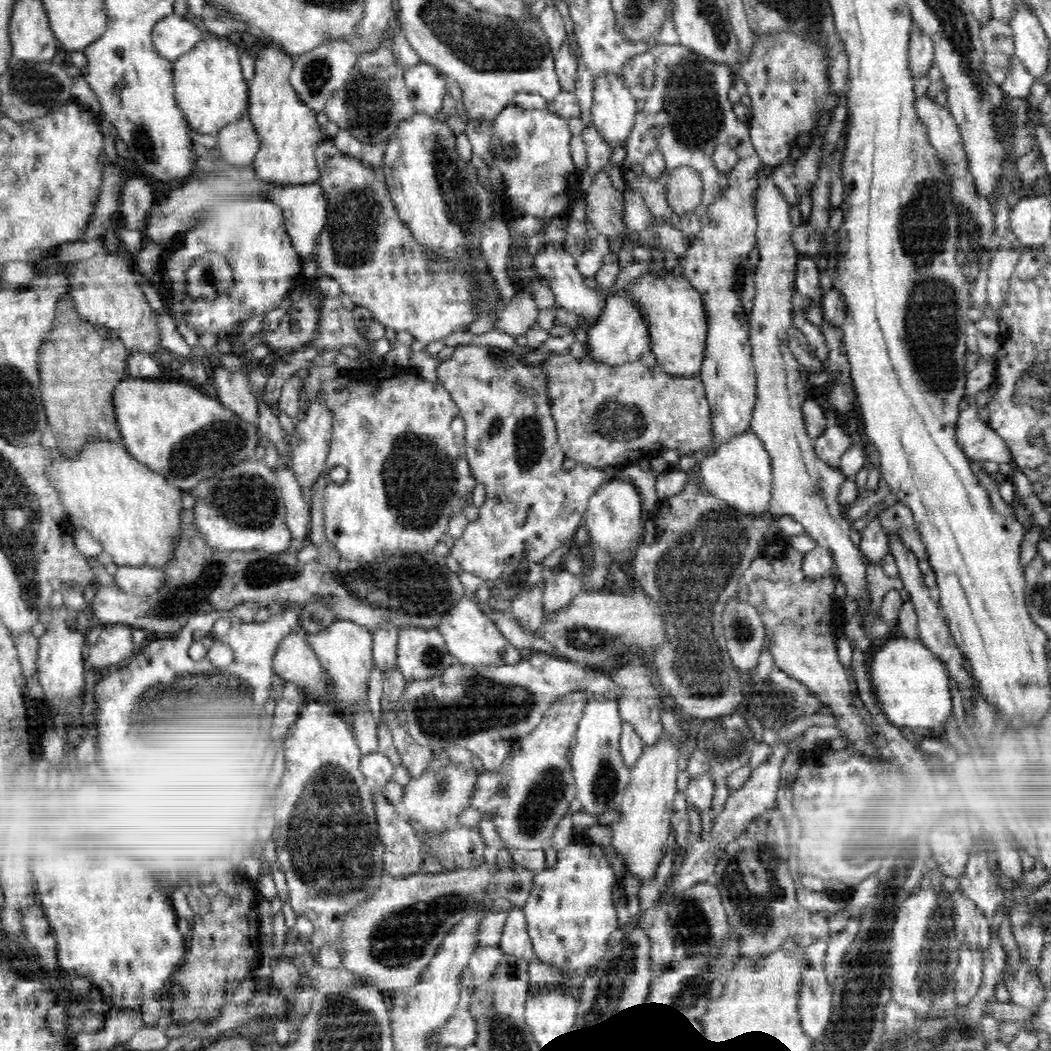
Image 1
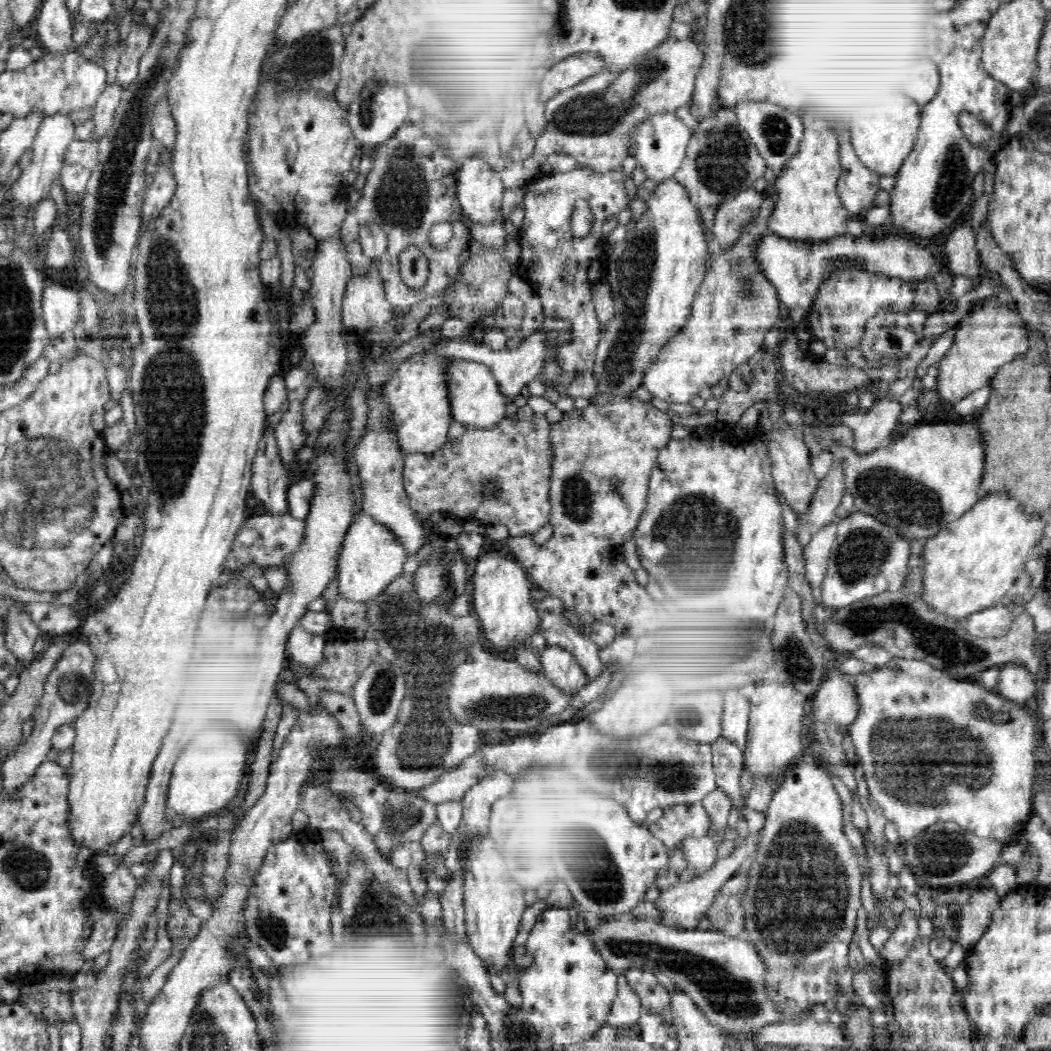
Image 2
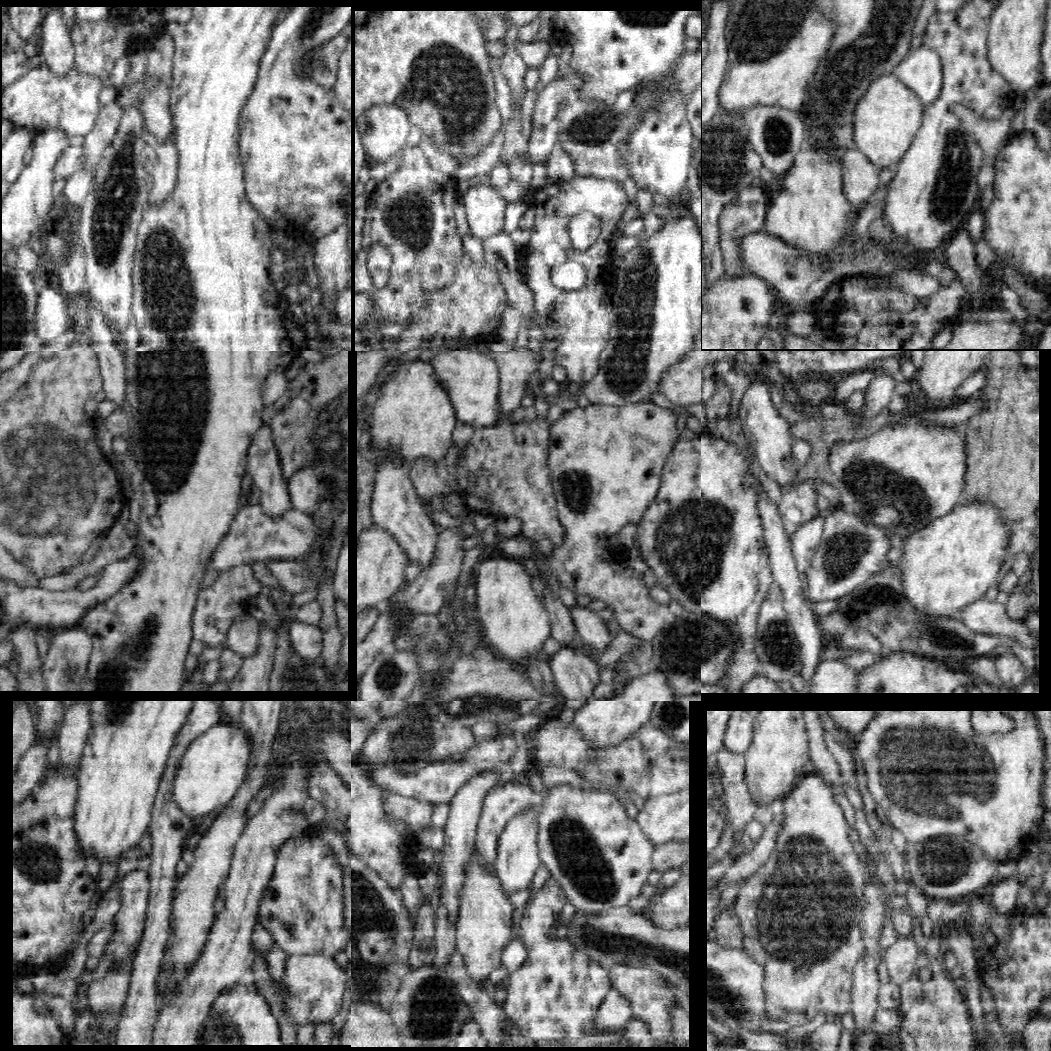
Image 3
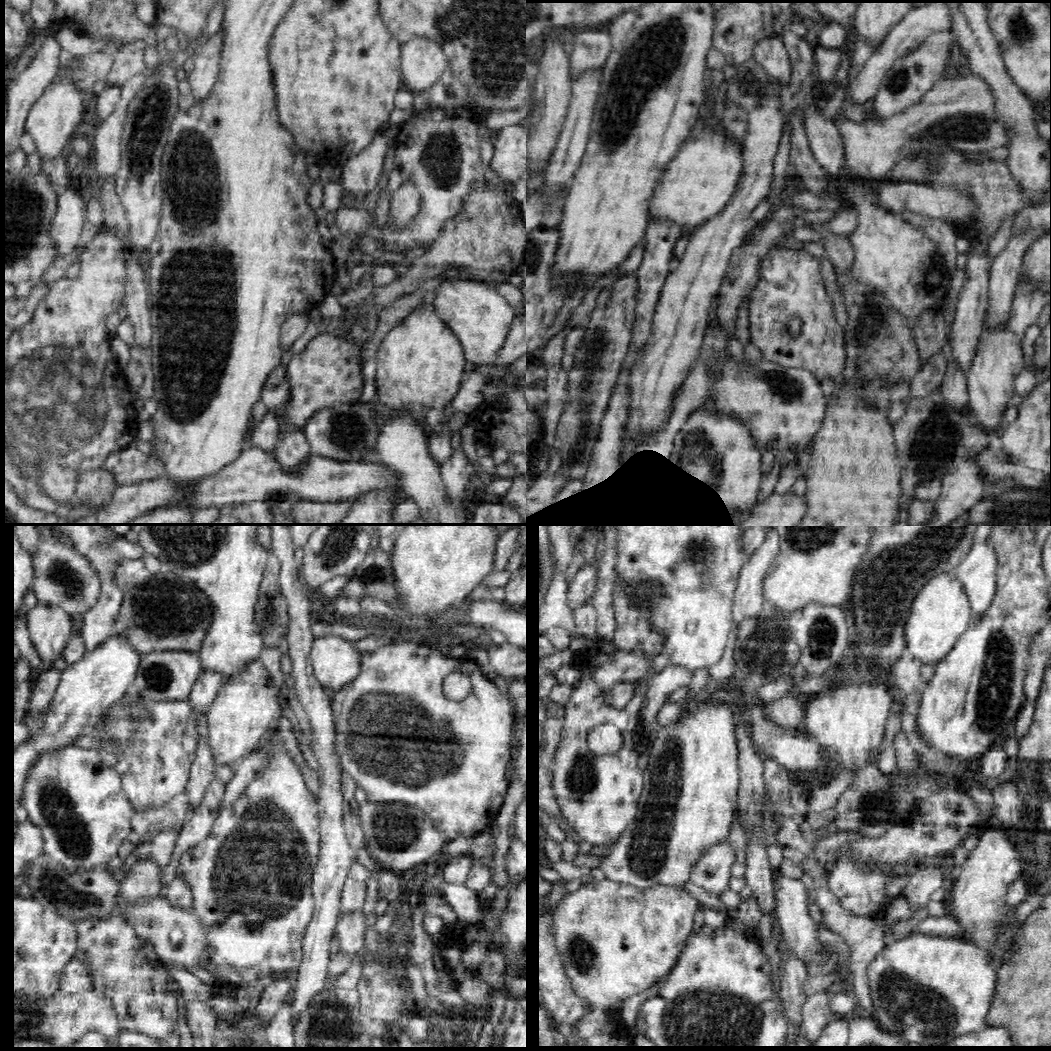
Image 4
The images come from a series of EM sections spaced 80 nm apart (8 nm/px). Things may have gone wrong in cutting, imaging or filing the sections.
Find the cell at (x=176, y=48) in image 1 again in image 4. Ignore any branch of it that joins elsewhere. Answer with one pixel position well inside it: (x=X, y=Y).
(x=979, y=570)

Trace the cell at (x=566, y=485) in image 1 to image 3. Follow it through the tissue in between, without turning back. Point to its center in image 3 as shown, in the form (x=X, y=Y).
(x=607, y=463)

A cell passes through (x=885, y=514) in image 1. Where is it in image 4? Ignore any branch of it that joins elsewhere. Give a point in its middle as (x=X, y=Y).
(x=763, y=10)

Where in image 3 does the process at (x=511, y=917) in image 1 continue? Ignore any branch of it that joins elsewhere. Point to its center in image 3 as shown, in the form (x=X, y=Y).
(x=615, y=1012)

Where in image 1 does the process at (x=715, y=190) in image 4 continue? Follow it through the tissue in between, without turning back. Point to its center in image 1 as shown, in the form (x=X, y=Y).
(x=910, y=683)

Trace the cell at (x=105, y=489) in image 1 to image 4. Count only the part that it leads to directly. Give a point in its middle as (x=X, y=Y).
(x=438, y=561)

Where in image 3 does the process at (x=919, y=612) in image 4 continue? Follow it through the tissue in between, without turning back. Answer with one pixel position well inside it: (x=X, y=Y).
(x=887, y=118)

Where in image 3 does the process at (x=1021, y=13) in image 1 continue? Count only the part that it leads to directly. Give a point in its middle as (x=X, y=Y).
(x=20, y=214)

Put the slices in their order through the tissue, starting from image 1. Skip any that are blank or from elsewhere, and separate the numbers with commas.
1, 2, 3, 4

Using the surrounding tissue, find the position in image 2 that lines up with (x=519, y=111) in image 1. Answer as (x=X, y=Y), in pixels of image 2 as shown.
(x=573, y=175)

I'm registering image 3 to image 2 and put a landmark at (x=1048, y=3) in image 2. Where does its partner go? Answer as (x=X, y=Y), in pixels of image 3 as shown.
(x=1049, y=1)

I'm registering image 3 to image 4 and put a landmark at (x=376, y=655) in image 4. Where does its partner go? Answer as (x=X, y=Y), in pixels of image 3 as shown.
(x=885, y=672)

